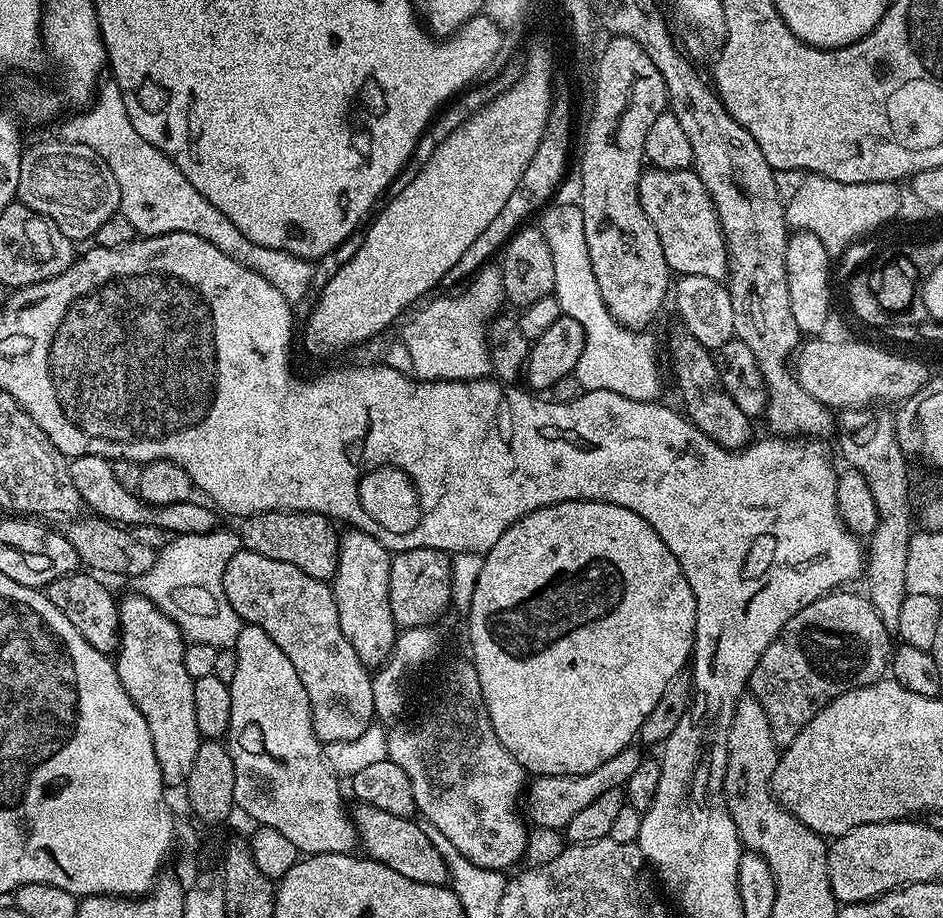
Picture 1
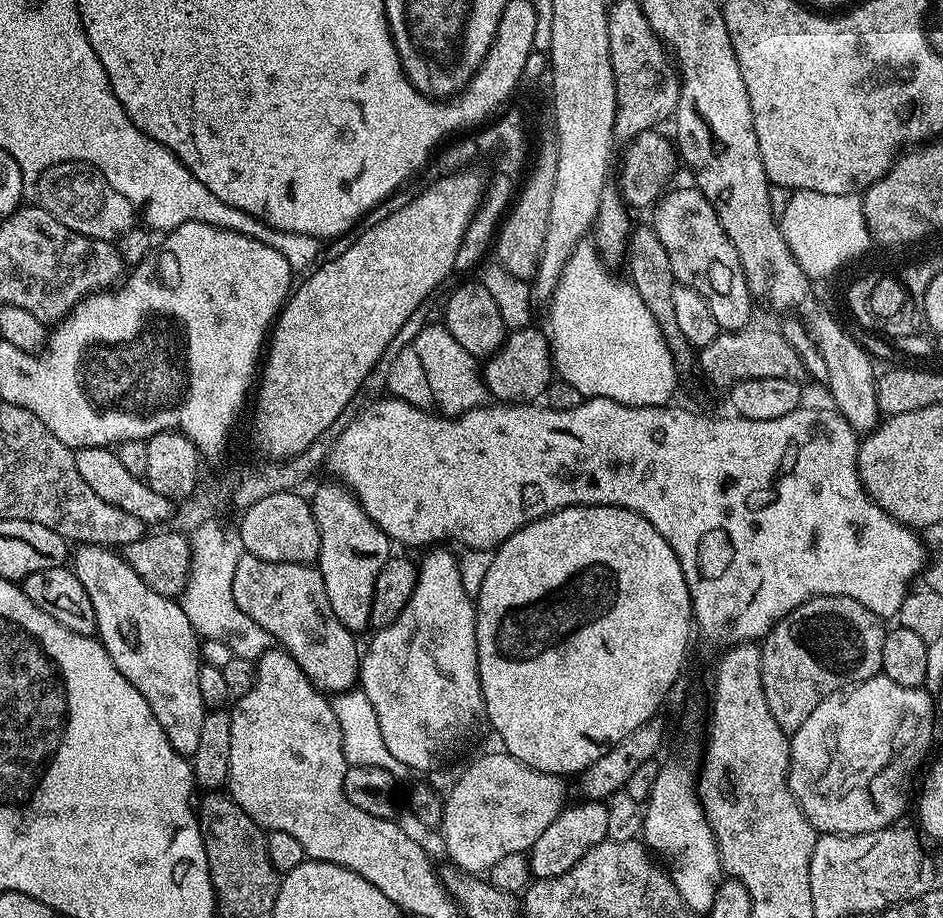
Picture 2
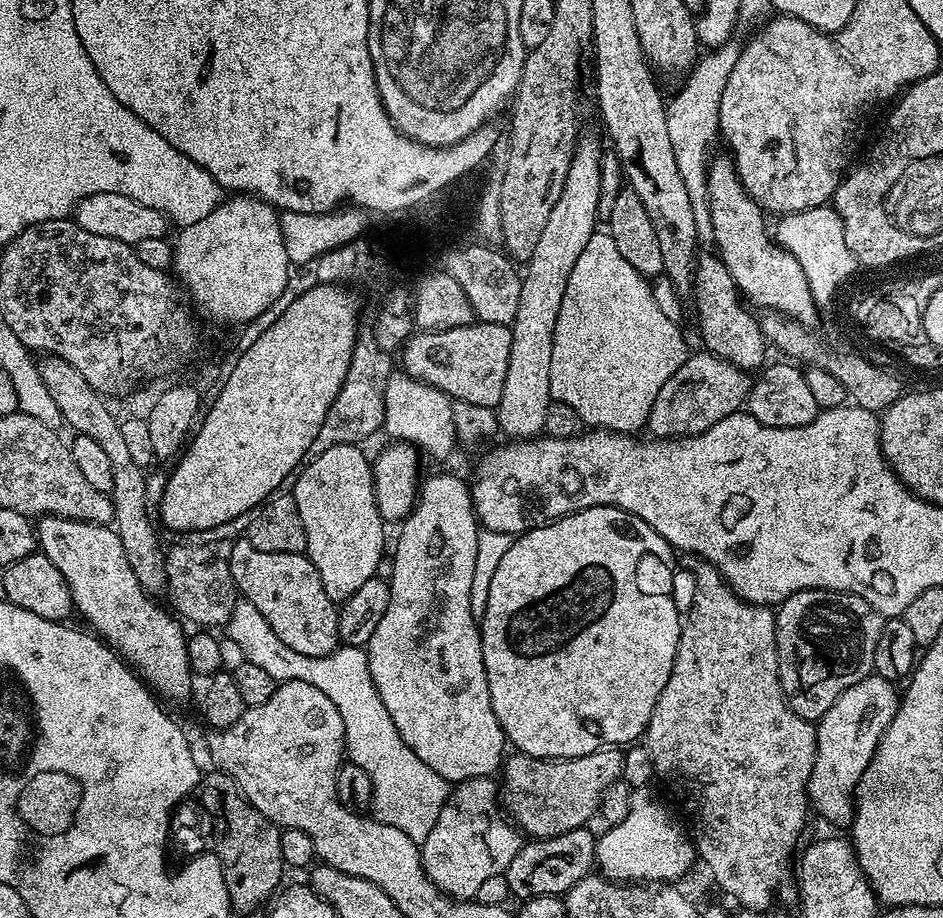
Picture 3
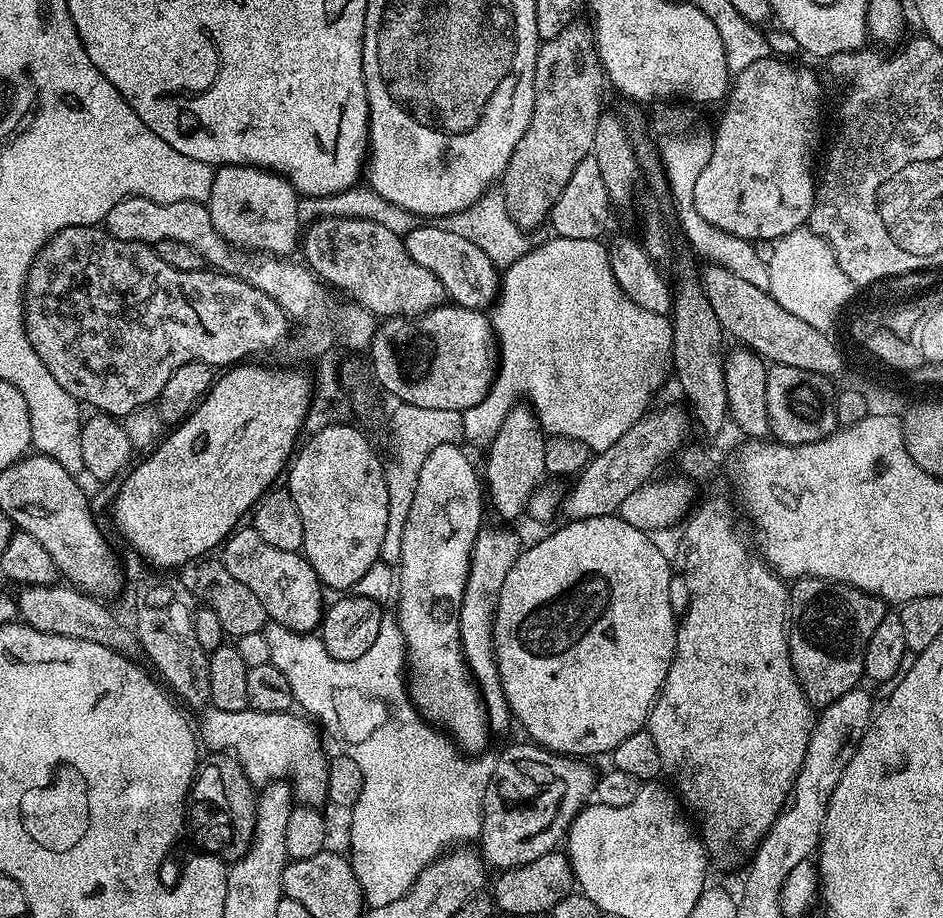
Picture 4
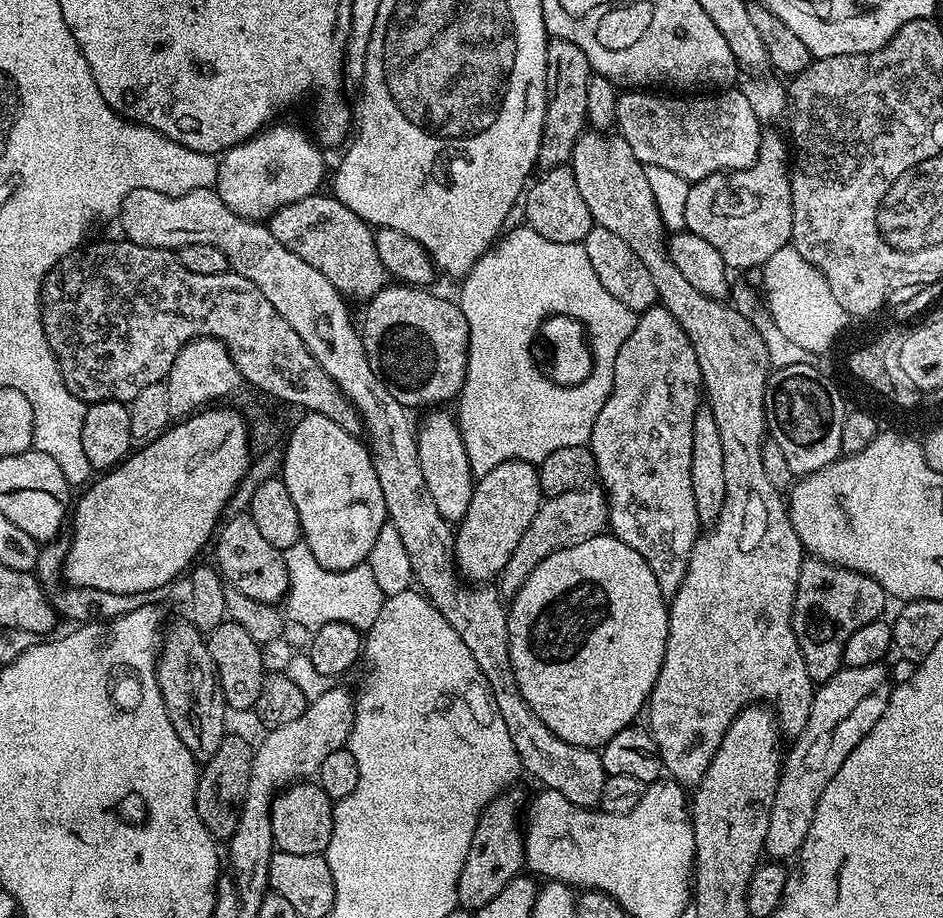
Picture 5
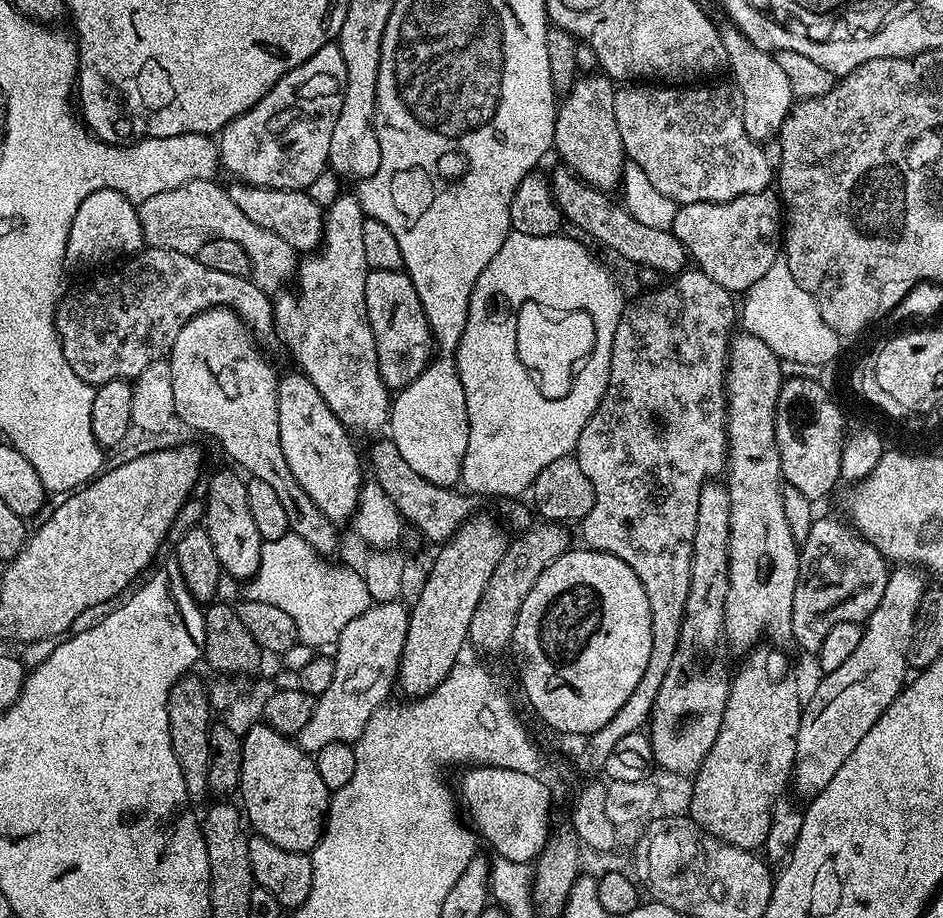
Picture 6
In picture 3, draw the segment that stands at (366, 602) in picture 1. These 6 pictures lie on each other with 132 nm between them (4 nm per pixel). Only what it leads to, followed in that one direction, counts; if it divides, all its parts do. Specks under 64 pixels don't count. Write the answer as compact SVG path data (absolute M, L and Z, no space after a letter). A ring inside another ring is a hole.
M354 444L333 446L324 453L315 454L299 469L295 477L296 485L290 488L290 495L298 506L298 515L302 517L302 530L306 530L306 555L318 570L322 578L322 587L326 594L337 602L343 602L361 588L370 578L376 575L378 562L385 559L384 527L386 521L380 515L374 478L372 477L373 461L364 457L363 447Z

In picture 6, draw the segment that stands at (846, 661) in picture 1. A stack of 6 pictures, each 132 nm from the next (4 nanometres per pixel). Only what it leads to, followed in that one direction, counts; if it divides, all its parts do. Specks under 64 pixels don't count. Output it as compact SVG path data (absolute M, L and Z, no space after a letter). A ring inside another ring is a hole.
M817 515L813 519L810 534L806 534L806 542L799 545L799 550L800 569L792 603L792 640L802 651L816 654L819 653L826 634L830 634L830 626L847 620L863 622L876 609L878 602L882 602L882 590L886 590L890 564L851 523L844 521L843 524L832 516Z

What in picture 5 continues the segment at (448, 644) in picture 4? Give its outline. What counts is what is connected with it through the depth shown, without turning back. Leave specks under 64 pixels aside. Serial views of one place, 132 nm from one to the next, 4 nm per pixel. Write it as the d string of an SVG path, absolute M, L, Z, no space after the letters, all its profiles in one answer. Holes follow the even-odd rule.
M448 410L429 411L429 416L424 421L419 421L416 433L418 462L422 462L422 478L426 478L426 486L430 486L430 494L438 506L438 514L442 514L442 518L449 522L458 522L466 514L466 506L470 506L474 477L466 458L466 446L462 442L460 426L451 411L444 411Z

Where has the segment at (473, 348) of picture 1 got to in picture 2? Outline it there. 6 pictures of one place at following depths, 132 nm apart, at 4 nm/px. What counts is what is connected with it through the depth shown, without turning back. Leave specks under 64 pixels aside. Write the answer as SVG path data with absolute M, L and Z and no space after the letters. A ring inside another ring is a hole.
M443 323L428 324L416 336L414 347L422 362L422 367L429 382L429 390L432 395L432 404L445 416L461 416L475 408L485 407L489 403L490 393L482 375L481 365L478 363L477 357L470 355L458 341L454 339L454 334L450 334L450 330L444 327Z

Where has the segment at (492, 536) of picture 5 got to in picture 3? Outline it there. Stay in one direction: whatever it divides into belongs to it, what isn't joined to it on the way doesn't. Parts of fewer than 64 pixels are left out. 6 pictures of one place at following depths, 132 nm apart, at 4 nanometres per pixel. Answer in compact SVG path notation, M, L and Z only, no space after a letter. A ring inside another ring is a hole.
M581 138L576 142L576 149L570 162L570 170L566 174L566 186L562 186L562 194L558 194L558 202L554 202L554 210L550 210L550 219L542 229L542 238L538 238L538 246L534 254L526 262L528 273L523 273L518 294L518 314L514 314L511 324L510 354L506 382L502 386L502 398L494 409L500 432L505 437L519 442L525 438L535 438L545 431L544 423L548 407L553 404L550 390L550 354L554 354L554 326L558 322L558 310L562 310L562 294L566 294L566 282L570 282L570 274L578 262L582 250L586 250L586 242L598 231L598 213L600 211L600 161L602 147L596 140Z

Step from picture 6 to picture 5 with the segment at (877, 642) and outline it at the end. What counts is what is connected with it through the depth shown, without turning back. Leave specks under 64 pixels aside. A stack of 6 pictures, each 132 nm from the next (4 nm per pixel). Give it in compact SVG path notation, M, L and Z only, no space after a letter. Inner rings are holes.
M883 663L861 668L841 667L815 689L810 718L802 734L795 737L793 744L796 745L789 752L787 749L782 760L764 843L765 853L773 861L784 862L787 856L795 857L799 853L802 842L806 842L810 822L814 822L814 810L822 798L822 790L826 790L826 782L838 774L854 746L858 746L858 742L870 734L874 722L882 718L882 710L886 710L894 687L884 667Z

